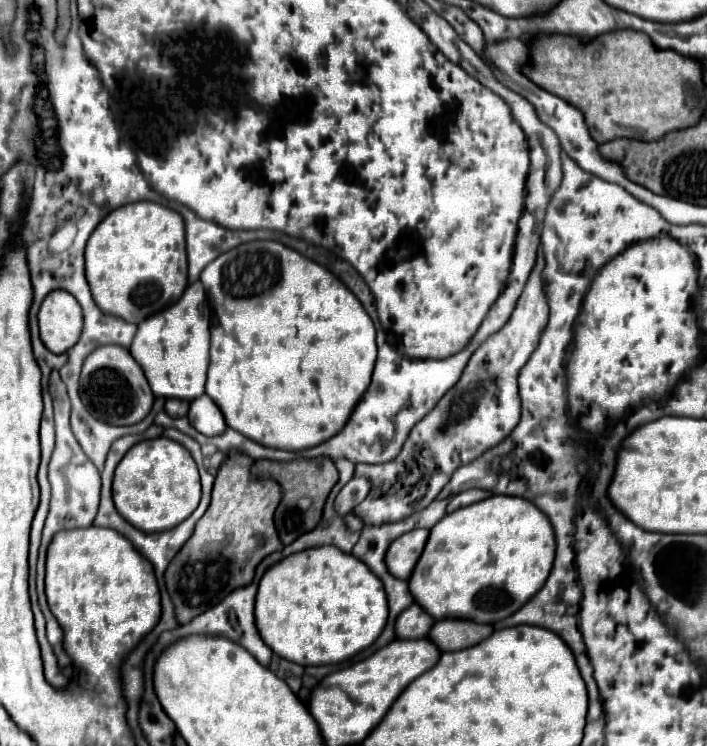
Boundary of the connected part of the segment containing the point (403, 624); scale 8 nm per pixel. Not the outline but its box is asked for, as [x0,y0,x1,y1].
[396,604,434,638]

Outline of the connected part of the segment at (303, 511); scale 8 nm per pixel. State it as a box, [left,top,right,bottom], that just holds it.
[260,458,338,546]

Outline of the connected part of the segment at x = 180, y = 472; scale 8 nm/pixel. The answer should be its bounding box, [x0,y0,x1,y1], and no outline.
[112,438,200,532]

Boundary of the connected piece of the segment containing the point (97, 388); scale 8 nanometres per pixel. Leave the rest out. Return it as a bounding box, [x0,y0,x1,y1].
[80,346,154,426]

